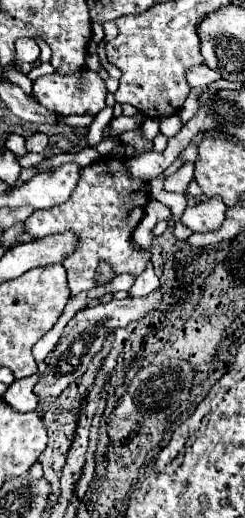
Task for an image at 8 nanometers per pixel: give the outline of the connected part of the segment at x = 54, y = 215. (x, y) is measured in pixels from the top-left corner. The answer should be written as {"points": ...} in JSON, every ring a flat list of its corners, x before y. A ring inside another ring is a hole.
{"points":[[104,155,92,165,82,167,80,179,70,199,64,205,58,205,54,209,34,211,24,221,24,231,34,239,56,235,56,233,66,233,66,231,78,237,76,251,66,255,60,261,68,273,70,293,72,297,76,297,78,293,90,291,98,285,96,271,98,271,100,261,110,263,114,275,130,273,138,277,146,269,150,261,150,253,146,249,134,247,132,233,138,227,140,219,144,217,144,207,148,205,148,201,150,201,148,181,134,177,126,167,126,159]]}

